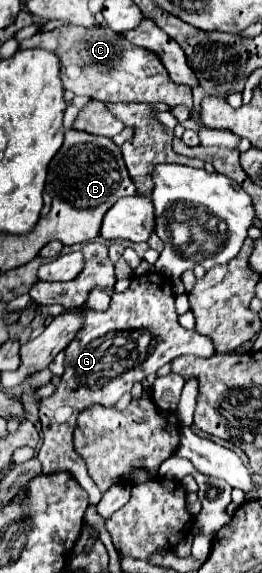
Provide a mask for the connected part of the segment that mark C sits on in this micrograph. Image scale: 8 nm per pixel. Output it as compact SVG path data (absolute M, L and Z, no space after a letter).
M62 26L48 32L40 32L40 48L56 52L62 62L64 88L74 94L96 98L102 102L146 102L192 108L192 90L182 84L174 84L160 62L160 58L146 48L128 44L122 34L110 28L80 28Z

